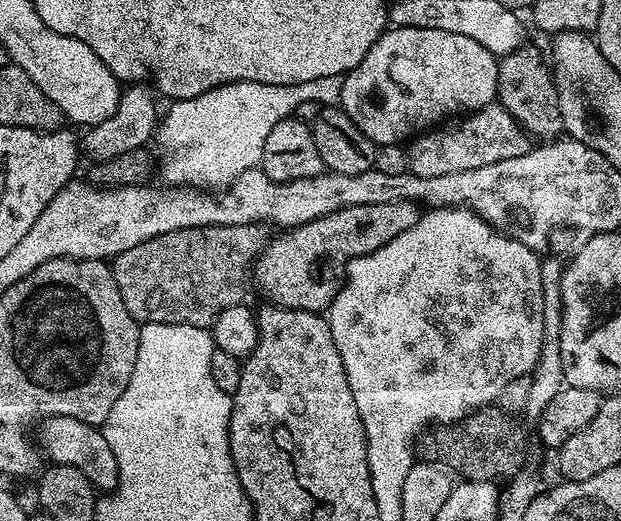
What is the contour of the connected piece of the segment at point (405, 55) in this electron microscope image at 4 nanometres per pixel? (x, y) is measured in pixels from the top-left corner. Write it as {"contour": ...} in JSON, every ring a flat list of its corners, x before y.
{"contour":[[390,27,364,53,364,61,341,80,340,106,352,117,356,129,376,145,401,144,441,124,445,115,479,111,495,102,498,59,484,45,461,33]]}

